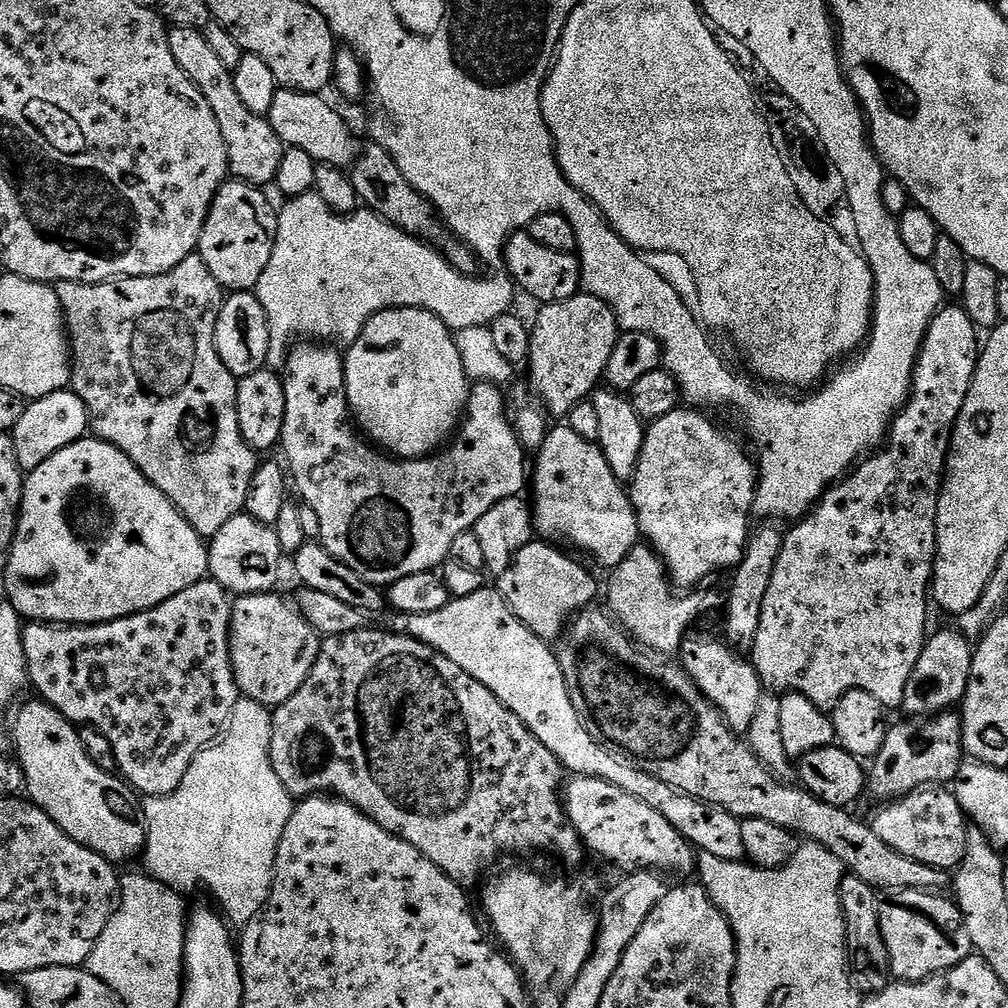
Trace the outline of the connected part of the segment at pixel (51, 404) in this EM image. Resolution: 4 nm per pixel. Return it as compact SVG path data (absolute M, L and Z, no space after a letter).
M65 390L46 394L42 398L31 401L25 407L18 426L14 426L10 435L14 454L18 458L21 469L25 473L30 473L38 466L42 466L46 458L54 458L58 450L66 450L66 446L85 439L88 431L88 411L82 398L78 398L78 394L74 391Z

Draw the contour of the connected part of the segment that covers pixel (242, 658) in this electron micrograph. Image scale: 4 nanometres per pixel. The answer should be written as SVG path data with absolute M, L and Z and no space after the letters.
M270 591L235 597L231 601L232 628L228 632L228 644L232 647L232 673L241 697L264 704L270 710L286 703L300 689L302 682L306 682L322 643L320 633L312 629L312 623L300 612L299 607L291 603L288 605L282 597L276 595L275 591Z

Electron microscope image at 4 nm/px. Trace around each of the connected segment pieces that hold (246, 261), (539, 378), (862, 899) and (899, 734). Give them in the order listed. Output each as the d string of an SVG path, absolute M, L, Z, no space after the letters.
M229 179L218 190L208 211L206 222L202 226L198 255L202 258L202 262L206 262L210 274L214 274L220 287L229 293L253 291L258 278L262 278L262 270L266 270L266 265L270 262L270 254L274 254L278 212L275 207L272 209L272 204L264 192L267 191L263 187L247 184L245 180Z
M587 294L545 304L539 310L536 325L533 323L530 328L532 345L526 371L532 379L531 391L538 397L539 403L553 417L564 418L570 410L574 410L574 406L597 391L596 383L604 380L604 367L610 362L610 350L614 350L616 337L622 329L616 323L614 310L610 310L606 302Z
M845 875L840 887L840 905L844 915L844 946L848 950L848 970L857 992L871 994L881 992L890 983L890 958L886 942L882 938L882 926L878 918L881 901L876 900L877 889L871 888L862 878Z
M945 710L927 718L904 718L901 724L893 723L886 734L886 742L882 742L882 750L871 761L870 771L866 776L866 792L879 802L891 802L900 799L910 792L929 786L948 786L955 781L960 765L966 759L962 742L962 726L960 713L956 710Z

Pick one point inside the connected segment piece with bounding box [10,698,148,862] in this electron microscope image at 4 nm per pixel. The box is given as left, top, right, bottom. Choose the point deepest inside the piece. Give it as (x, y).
(97, 808)

